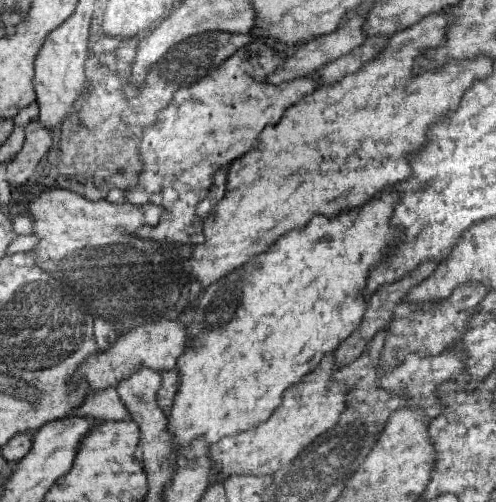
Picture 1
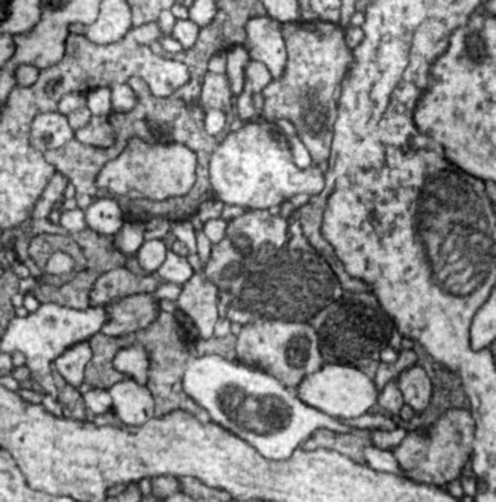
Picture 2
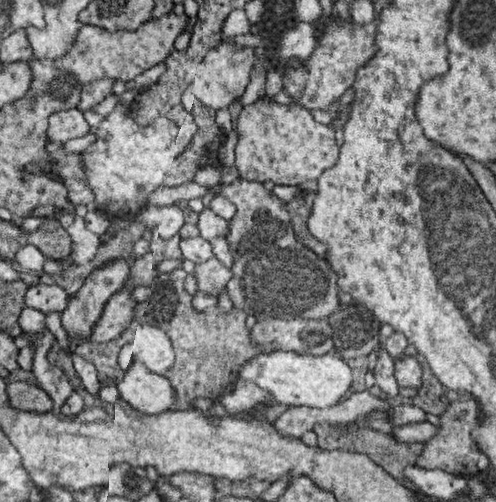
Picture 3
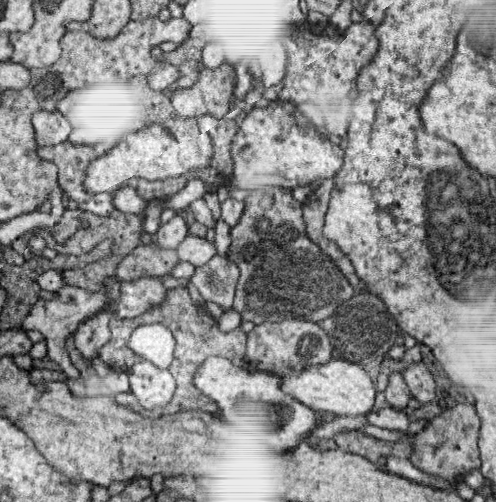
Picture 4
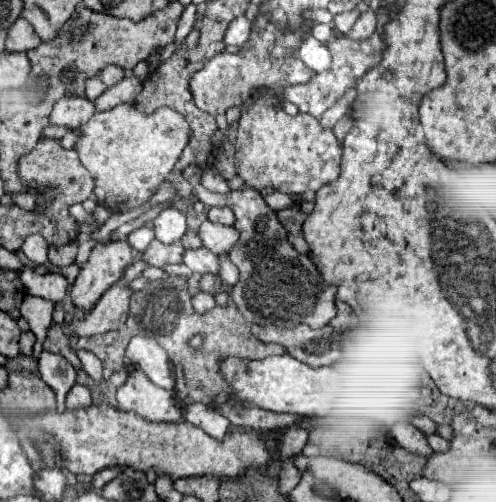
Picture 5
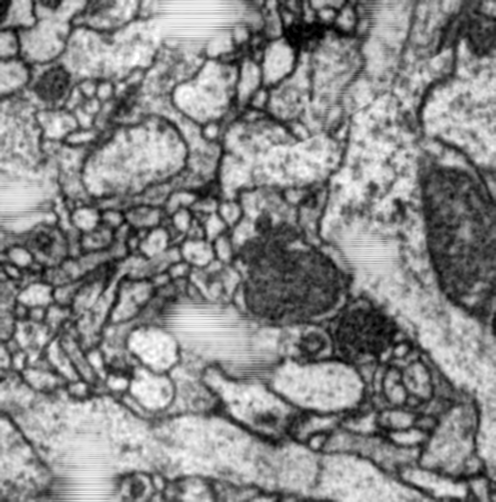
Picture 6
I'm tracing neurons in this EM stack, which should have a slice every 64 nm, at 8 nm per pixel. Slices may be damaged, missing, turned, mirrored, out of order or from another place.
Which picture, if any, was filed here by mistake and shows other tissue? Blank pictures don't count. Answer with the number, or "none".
1

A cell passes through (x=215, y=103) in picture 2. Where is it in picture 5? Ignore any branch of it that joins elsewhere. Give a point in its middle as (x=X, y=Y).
(x=229, y=79)

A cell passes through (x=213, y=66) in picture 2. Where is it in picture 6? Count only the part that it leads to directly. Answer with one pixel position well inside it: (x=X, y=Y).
(x=222, y=43)

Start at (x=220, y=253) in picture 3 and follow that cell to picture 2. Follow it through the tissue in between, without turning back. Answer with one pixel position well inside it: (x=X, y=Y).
(x=205, y=246)

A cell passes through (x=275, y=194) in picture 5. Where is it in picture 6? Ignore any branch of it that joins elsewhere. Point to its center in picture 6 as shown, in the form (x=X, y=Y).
(x=294, y=197)

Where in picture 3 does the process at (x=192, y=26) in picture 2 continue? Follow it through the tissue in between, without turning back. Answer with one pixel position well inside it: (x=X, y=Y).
(x=17, y=139)

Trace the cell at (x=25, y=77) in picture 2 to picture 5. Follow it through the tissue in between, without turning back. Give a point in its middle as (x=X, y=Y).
(x=10, y=71)

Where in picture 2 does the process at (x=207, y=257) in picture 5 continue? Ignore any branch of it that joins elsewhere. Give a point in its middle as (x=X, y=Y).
(x=176, y=270)

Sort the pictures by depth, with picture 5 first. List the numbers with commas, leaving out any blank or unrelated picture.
5, 3, 6, 4, 2

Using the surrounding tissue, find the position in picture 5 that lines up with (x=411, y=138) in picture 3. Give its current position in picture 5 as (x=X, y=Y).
(x=409, y=148)

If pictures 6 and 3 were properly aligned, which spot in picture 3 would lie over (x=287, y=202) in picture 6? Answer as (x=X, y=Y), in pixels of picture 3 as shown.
(x=280, y=199)

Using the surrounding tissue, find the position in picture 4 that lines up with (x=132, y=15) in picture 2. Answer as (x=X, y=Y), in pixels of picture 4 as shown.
(x=127, y=15)

